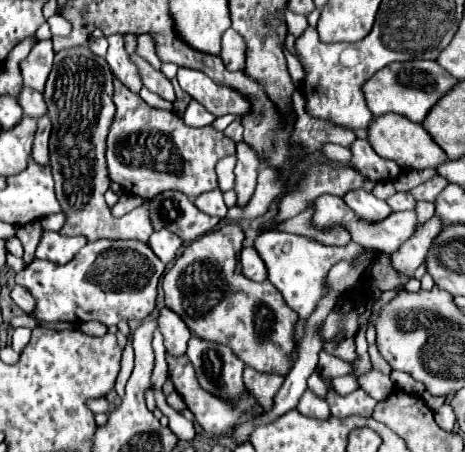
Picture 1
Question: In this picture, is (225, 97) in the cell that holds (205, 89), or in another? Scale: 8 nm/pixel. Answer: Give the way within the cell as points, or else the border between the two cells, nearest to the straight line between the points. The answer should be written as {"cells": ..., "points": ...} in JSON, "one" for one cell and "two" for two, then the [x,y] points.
{"cells":"one","points":[[215,95]]}

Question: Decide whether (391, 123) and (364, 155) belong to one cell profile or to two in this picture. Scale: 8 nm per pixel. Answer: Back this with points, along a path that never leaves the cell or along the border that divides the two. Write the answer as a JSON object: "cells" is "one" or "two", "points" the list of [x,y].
{"cells":"two","points":[[367,139],[374,152],[378,153],[378,156],[393,160],[396,164],[400,165],[402,170]]}

